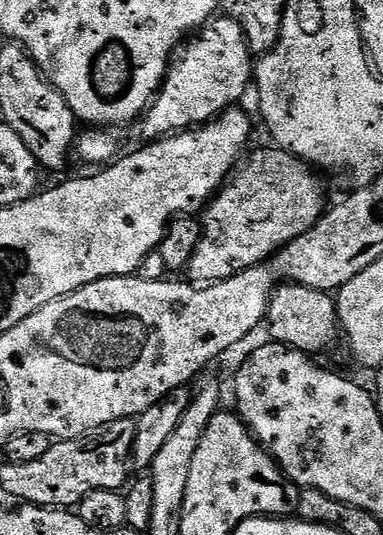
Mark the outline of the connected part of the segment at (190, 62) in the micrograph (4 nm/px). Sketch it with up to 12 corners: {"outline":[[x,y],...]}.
{"outline":[[208,20],[170,61],[142,139],[236,107],[253,54],[237,22]]}

